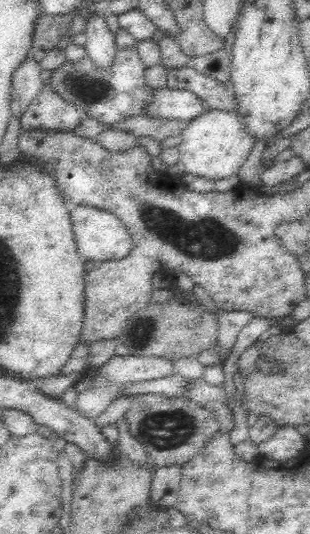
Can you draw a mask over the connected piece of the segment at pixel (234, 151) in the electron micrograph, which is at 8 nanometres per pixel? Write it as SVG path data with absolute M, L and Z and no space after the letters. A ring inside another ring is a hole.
M209 108L182 130L176 148L185 173L218 181L238 174L239 168L247 162L255 141L247 129L244 117L238 113Z

